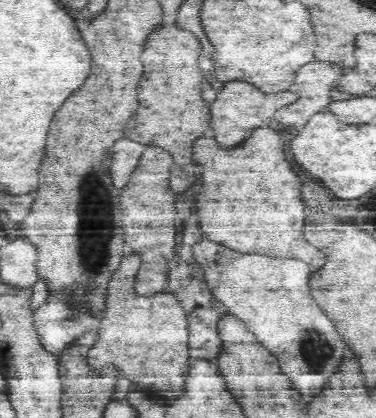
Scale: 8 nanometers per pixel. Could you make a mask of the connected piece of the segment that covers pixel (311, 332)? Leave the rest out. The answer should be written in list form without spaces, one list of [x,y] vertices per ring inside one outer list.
[[[211,239],[195,241],[191,247],[193,247],[192,254],[195,255],[194,263],[203,272],[204,280],[217,299],[231,314],[243,319],[247,323],[246,326],[257,335],[257,339],[265,347],[269,347],[269,351],[279,359],[283,373],[295,379],[295,387],[301,393],[311,393],[311,395],[319,393],[327,377],[333,375],[333,371],[337,369],[343,357],[345,341],[341,339],[333,321],[315,303],[309,291],[311,265],[301,259],[283,259],[283,257],[271,257],[271,255],[259,255],[259,253],[239,253]]]

